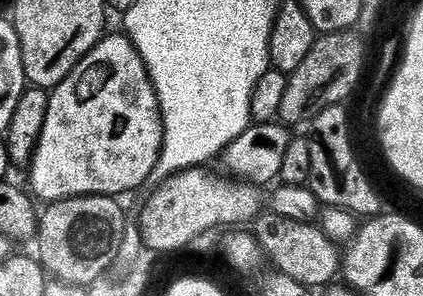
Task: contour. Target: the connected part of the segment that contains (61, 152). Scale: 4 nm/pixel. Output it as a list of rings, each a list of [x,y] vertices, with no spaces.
[[[105,34],[86,57],[82,57],[79,65],[69,73],[66,81],[62,81],[51,92],[48,101],[48,112],[46,113],[46,125],[42,129],[42,137],[38,141],[36,151],[32,154],[30,170],[32,170],[32,187],[30,191],[37,200],[44,199],[45,204],[57,203],[63,199],[73,199],[83,195],[110,195],[113,197],[124,197],[127,191],[132,191],[135,187],[140,187],[144,182],[152,179],[152,171],[160,159],[160,150],[164,144],[164,122],[160,119],[160,102],[156,96],[156,91],[152,87],[152,82],[148,76],[148,71],[144,67],[142,57],[137,53],[136,46],[128,40],[127,34],[120,35]]]

